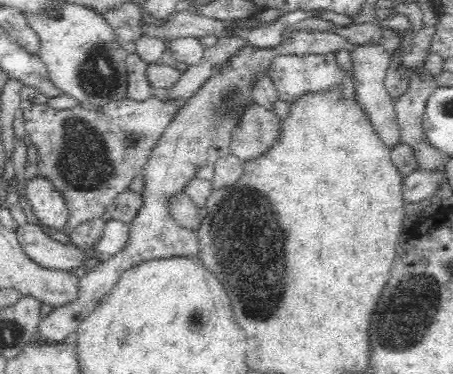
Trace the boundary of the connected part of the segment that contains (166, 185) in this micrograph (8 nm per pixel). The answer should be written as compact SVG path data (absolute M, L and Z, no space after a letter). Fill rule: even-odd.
M293 30L285 34L283 40L273 48L257 48L250 44L241 46L233 56L229 56L220 66L216 66L205 84L188 98L175 112L173 120L165 128L163 135L159 136L157 144L147 156L143 166L143 190L141 199L143 206L129 222L129 238L127 244L108 256L104 261L79 279L77 298L60 307L54 307L46 317L41 319L37 328L36 342L49 342L50 344L63 344L71 333L77 332L79 324L86 316L95 310L102 296L105 296L119 282L120 276L143 260L151 258L171 258L171 256L192 256L200 260L198 236L195 231L188 231L179 226L171 216L168 200L173 195L184 192L186 184L196 176L212 172L215 163L230 154L230 142L235 128L244 110L252 105L252 88L256 80L268 74L271 63L279 55L307 56L307 54L325 54L337 52L339 48L353 50L355 45L331 31Z

